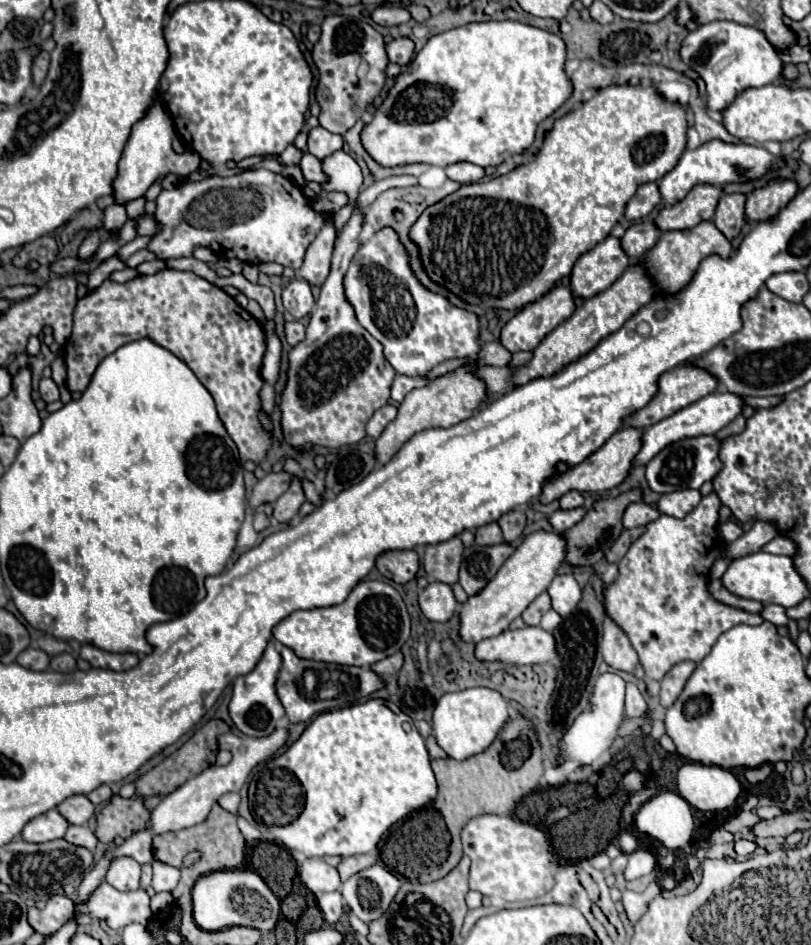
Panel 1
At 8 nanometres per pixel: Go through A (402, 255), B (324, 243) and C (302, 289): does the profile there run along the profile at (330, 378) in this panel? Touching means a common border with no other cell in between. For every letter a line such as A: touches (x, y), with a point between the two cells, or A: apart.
A: touches (357, 319)
B: touches (330, 260)
C: touches (314, 304)

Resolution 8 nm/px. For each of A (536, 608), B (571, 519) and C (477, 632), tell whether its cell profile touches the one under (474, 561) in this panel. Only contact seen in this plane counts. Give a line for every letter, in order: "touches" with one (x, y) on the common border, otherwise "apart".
A: apart
B: apart
C: touches (494, 576)

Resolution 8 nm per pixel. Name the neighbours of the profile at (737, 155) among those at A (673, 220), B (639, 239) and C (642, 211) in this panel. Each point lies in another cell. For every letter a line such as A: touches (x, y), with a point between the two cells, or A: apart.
A: touches (690, 190)
B: apart
C: touches (659, 192)

